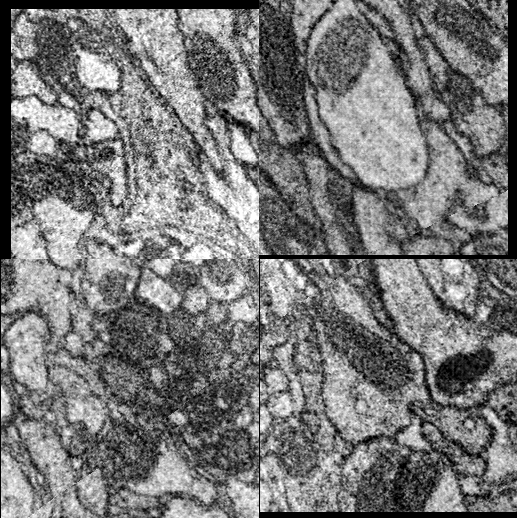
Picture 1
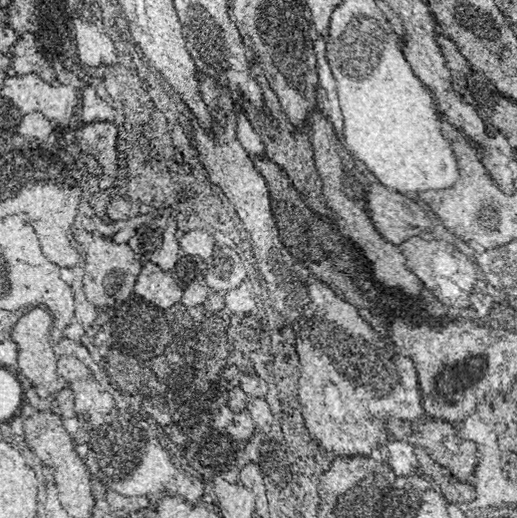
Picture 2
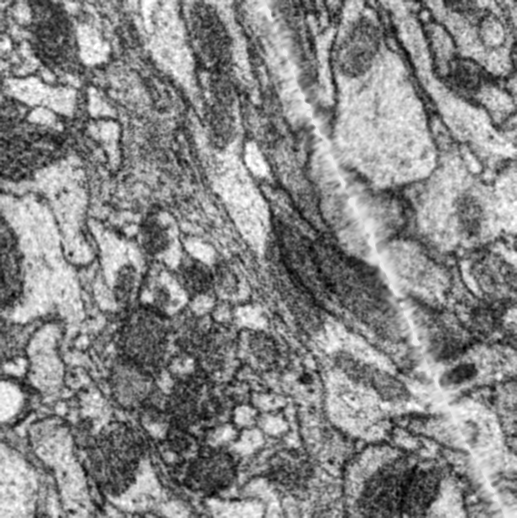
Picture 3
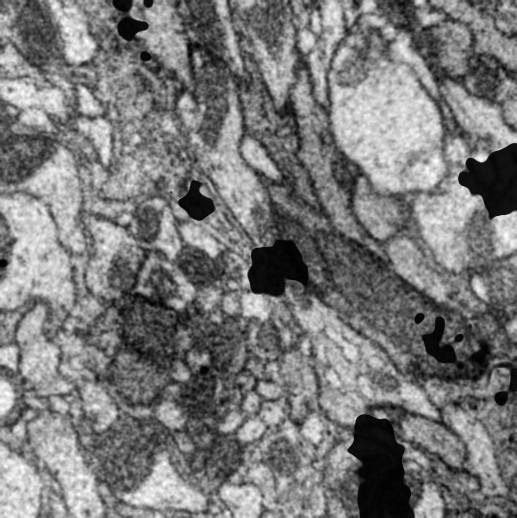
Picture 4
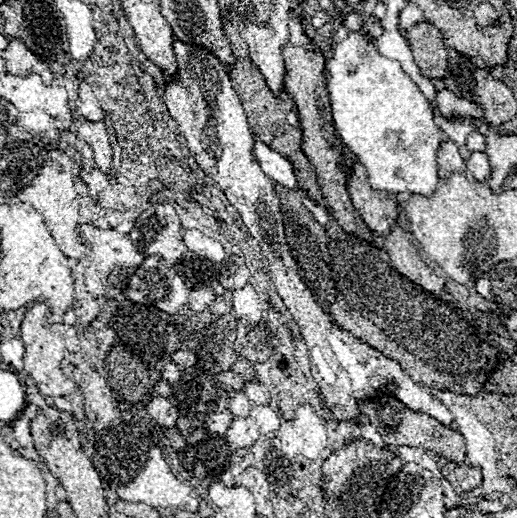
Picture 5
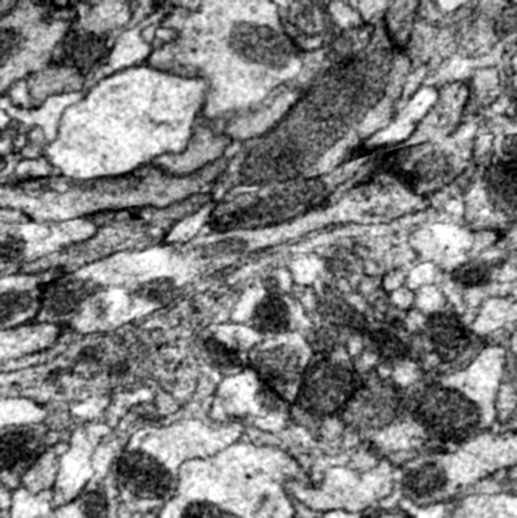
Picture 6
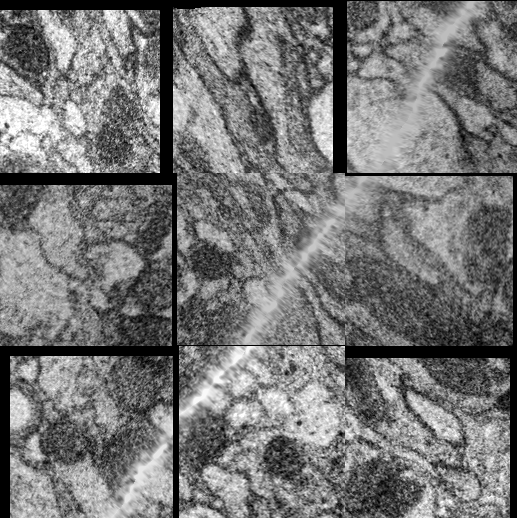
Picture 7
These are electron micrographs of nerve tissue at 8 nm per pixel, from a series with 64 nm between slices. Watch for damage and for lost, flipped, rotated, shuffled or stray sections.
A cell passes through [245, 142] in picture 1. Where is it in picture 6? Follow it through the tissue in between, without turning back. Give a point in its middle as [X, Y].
[187, 228]

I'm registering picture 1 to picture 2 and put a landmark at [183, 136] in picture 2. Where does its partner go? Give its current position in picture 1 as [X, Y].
[181, 154]

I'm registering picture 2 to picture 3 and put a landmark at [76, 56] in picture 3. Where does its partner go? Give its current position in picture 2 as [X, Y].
[74, 49]

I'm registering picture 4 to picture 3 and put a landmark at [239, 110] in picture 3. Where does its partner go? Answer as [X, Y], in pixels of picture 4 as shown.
[234, 102]

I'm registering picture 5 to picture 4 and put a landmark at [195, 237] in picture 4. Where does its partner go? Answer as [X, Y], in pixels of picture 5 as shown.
[199, 243]

